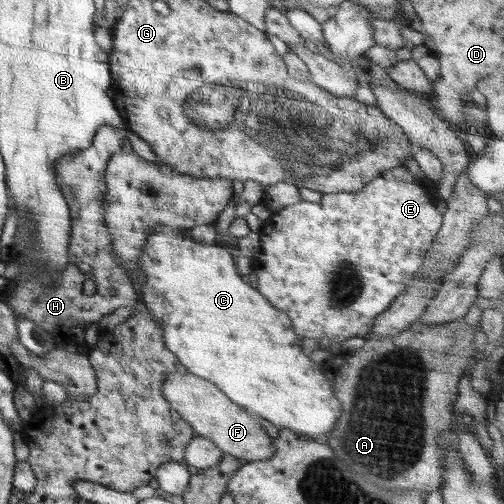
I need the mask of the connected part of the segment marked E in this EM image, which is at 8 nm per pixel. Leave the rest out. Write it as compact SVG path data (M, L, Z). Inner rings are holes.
M400 165L396 168L386 170L378 178L372 179L364 185L364 188L356 192L323 193L320 202L302 200L296 202L296 204L285 206L276 212L272 212L266 222L262 224L260 230L263 254L251 261L251 266L254 268L253 271L256 272L256 278L258 278L256 290L262 296L266 296L274 308L278 308L278 310L285 312L290 317L292 328L300 338L315 338L324 343L330 343L332 341L341 342L348 340L353 336L365 337L373 325L375 316L388 310L391 302L394 302L394 299L400 293L407 290L409 282L422 265L424 252L429 249L435 238L434 236L436 236L442 224L443 215L436 209L436 205L434 204L434 196L430 196L428 192L424 192L414 182L412 173L404 165Z

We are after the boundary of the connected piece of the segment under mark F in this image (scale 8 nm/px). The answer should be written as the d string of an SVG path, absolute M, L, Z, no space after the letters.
M167 374L161 384L162 396L196 434L209 438L218 449L242 460L268 460L274 456L274 438L260 426L253 414L234 404L213 382L194 374Z

